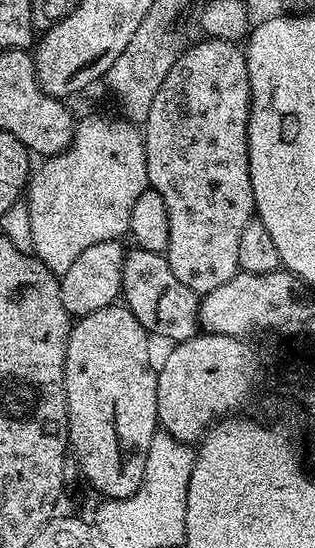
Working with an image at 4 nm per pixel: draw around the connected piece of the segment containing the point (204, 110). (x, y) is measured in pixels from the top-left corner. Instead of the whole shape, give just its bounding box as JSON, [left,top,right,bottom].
[141,37,255,293]

